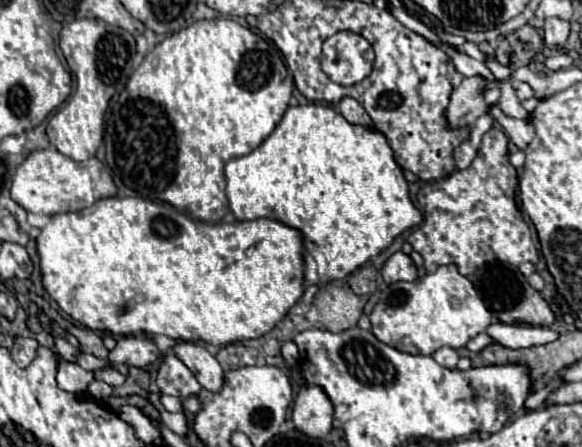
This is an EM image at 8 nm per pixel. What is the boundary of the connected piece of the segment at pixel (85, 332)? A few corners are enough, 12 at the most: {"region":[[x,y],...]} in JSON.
{"region":[[89,328],[67,330],[79,340],[81,352],[107,356],[101,338]]}

